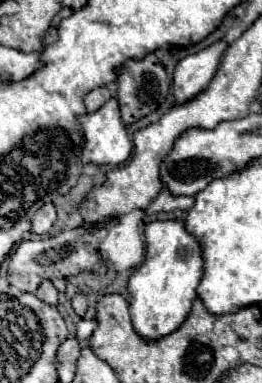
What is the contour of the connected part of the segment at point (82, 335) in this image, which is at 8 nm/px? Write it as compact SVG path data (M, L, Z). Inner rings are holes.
M81 319L79 325L77 325L77 337L79 337L79 339L87 339L87 337L93 333L95 325L97 325L95 319Z

